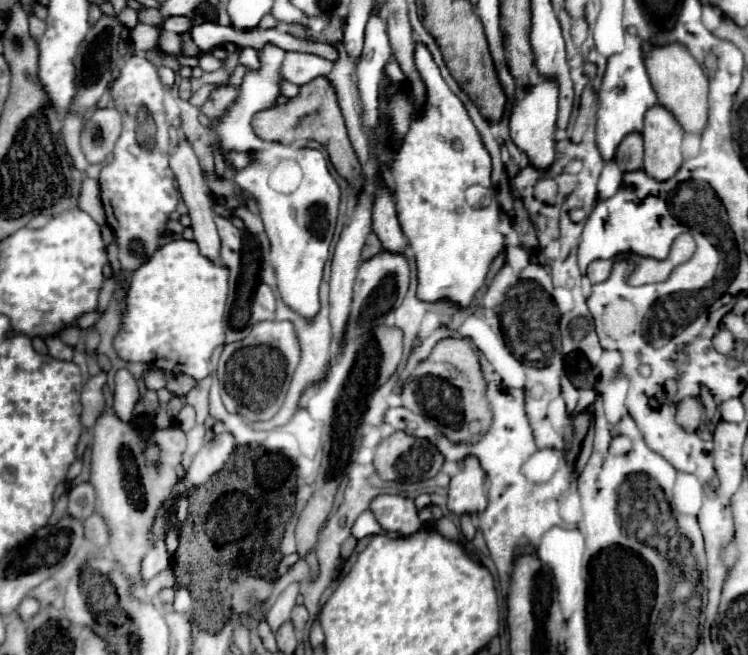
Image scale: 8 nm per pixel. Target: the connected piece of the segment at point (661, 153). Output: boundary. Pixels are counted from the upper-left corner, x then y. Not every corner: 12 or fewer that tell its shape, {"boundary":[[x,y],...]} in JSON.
{"boundary":[[666,108],[646,112],[644,172],[666,182],[684,162],[684,130]]}

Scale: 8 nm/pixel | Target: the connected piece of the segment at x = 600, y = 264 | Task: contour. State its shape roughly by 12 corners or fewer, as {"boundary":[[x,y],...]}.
{"boundary":[[594,260],[588,266],[592,284],[604,282],[616,260]]}

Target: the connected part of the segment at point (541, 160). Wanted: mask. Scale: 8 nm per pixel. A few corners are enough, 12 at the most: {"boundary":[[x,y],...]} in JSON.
{"boundary":[[558,82],[514,102],[510,136],[540,170],[554,162]]}

